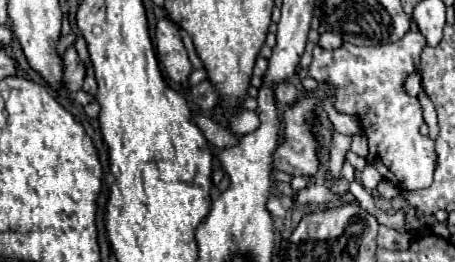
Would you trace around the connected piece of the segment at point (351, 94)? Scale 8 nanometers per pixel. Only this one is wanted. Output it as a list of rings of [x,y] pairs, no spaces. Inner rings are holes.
[[[408,32],[402,40],[378,48],[354,46],[348,42],[338,50],[322,50],[320,46],[316,46],[314,60],[308,68],[308,78],[330,82],[336,88],[336,110],[360,118],[370,146],[366,160],[374,164],[386,180],[402,190],[412,192],[430,186],[436,166],[434,140],[420,134],[420,126],[424,122],[422,106],[418,98],[412,98],[404,92],[404,80],[408,74],[416,72],[416,64],[424,46],[426,40],[420,32]]]

